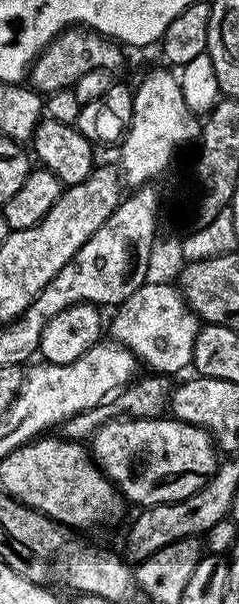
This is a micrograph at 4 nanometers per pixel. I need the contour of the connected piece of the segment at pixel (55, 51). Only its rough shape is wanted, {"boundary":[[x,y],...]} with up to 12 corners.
{"boundary":[[72,26],[36,57],[30,85],[44,96],[86,72],[119,71],[126,50]]}

